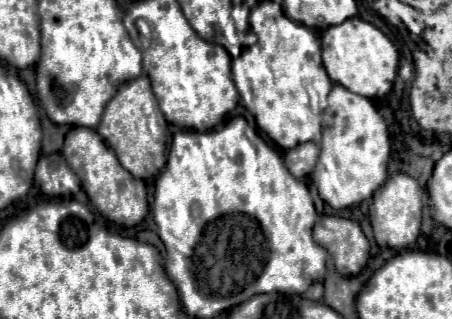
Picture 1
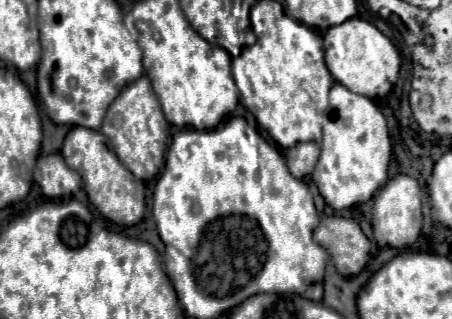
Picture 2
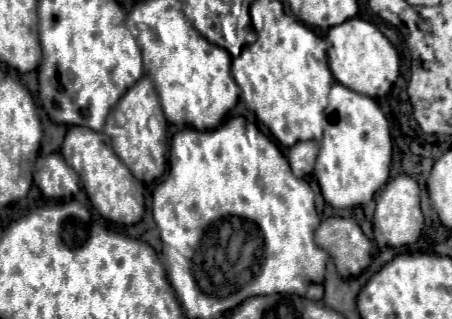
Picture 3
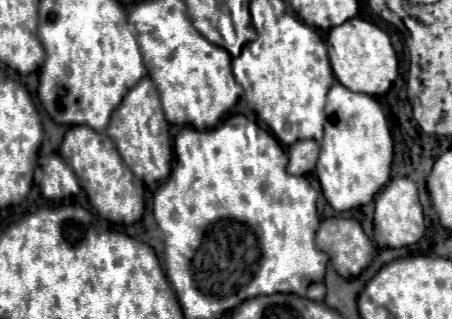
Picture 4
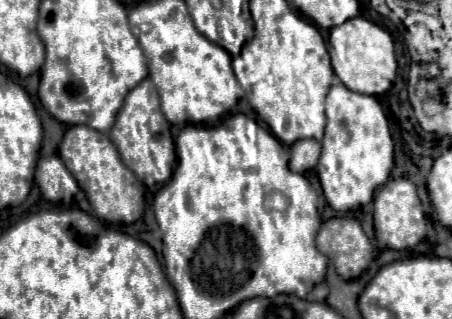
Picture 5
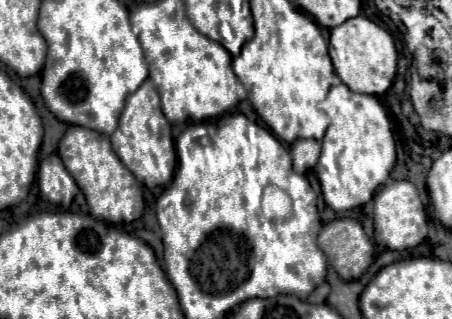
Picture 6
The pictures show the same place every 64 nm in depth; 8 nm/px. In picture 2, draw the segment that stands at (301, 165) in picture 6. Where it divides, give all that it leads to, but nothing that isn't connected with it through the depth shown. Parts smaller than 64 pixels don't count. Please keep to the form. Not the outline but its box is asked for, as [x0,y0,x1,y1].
[286,142,320,178]

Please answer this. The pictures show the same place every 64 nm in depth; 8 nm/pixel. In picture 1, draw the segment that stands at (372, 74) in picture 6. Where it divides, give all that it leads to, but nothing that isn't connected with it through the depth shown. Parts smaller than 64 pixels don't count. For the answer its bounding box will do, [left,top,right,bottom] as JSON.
[322,18,398,98]

